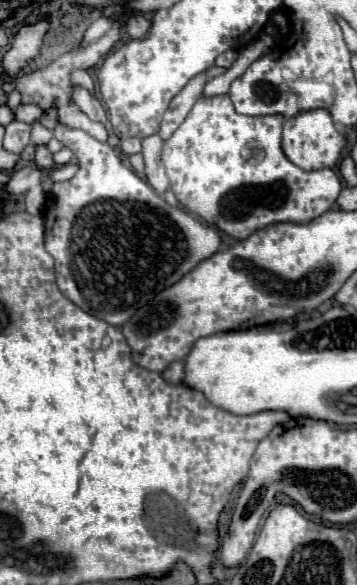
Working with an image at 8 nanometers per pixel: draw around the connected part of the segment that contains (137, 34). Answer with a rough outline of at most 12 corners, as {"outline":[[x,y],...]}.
{"outline":[[129,16],[125,30],[131,38],[145,38],[151,22]]}

